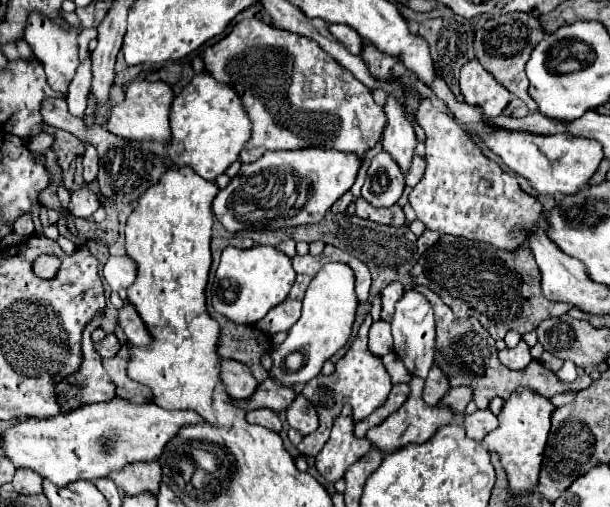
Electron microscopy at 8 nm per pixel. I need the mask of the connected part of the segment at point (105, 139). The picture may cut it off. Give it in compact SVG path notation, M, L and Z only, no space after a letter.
M205 72L193 76L189 86L183 88L183 92L173 98L173 104L169 110L171 140L165 144L161 144L161 142L131 142L131 140L125 140L125 138L119 138L119 136L107 132L99 124L87 126L83 122L83 118L71 116L67 110L67 102L59 100L59 98L45 102L43 118L49 126L55 126L59 130L67 130L73 136L77 136L81 142L95 146L95 150L99 154L99 172L97 172L99 196L101 198L115 198L117 202L123 202L123 204L135 204L141 198L141 194L147 188L155 186L161 180L161 176L165 174L165 170L173 168L173 166L191 166L195 170L195 174L213 182L219 174L223 174L239 158L239 152L243 150L245 142L249 140L249 130L251 130L249 116L245 114L245 110L241 110L241 100L233 94L233 88L213 82L213 78L209 78L209 74L205 74Z

